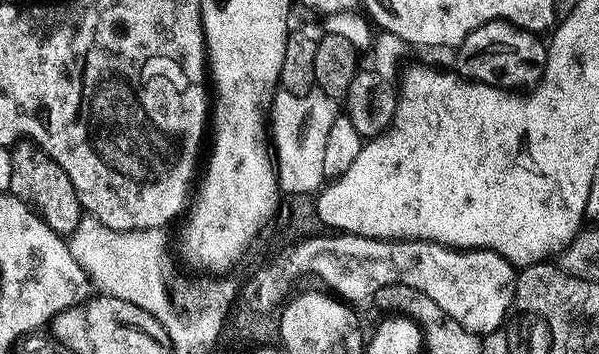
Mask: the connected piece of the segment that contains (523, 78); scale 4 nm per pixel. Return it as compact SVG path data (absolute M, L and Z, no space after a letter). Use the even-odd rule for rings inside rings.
M494 20L469 33L454 49L454 71L465 80L504 90L530 90L538 84L547 65L547 44L536 33Z

